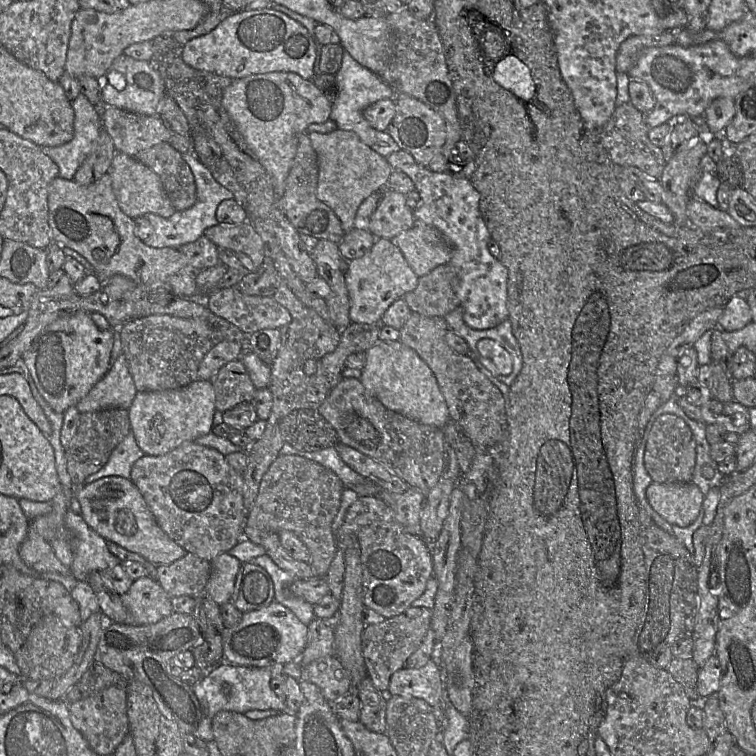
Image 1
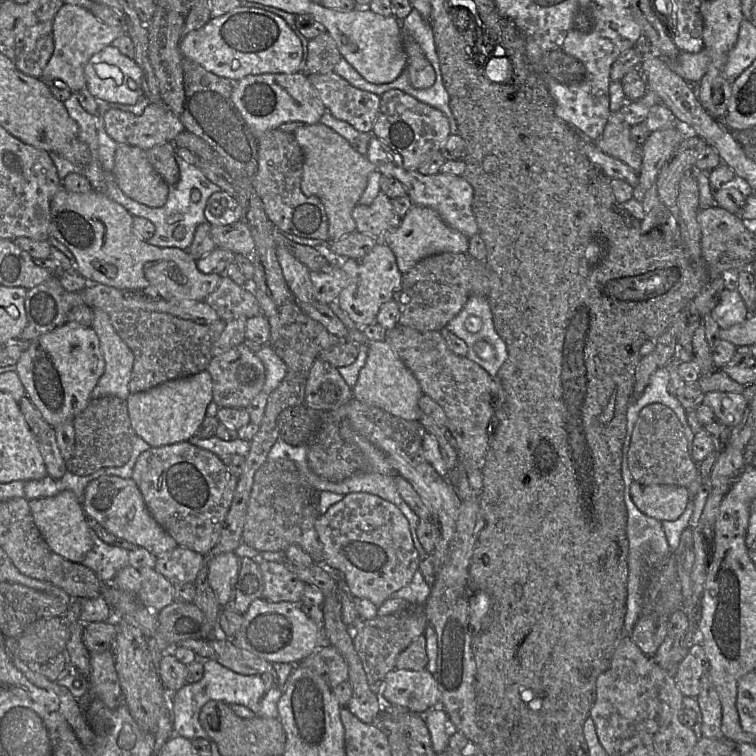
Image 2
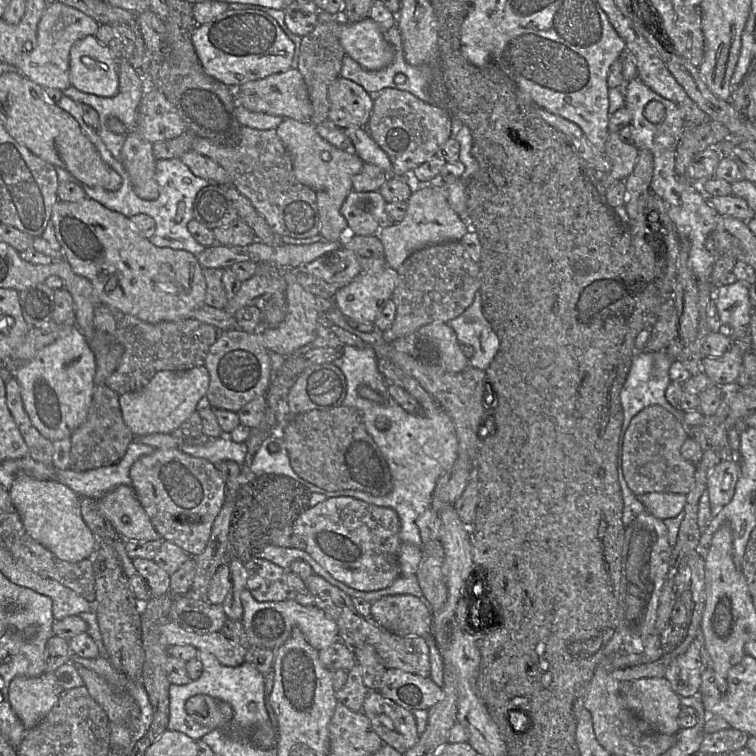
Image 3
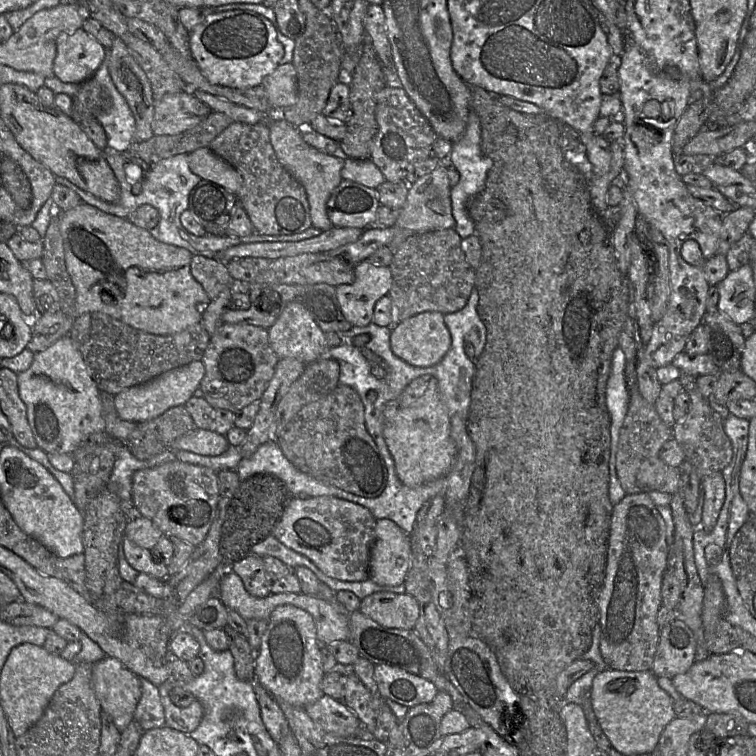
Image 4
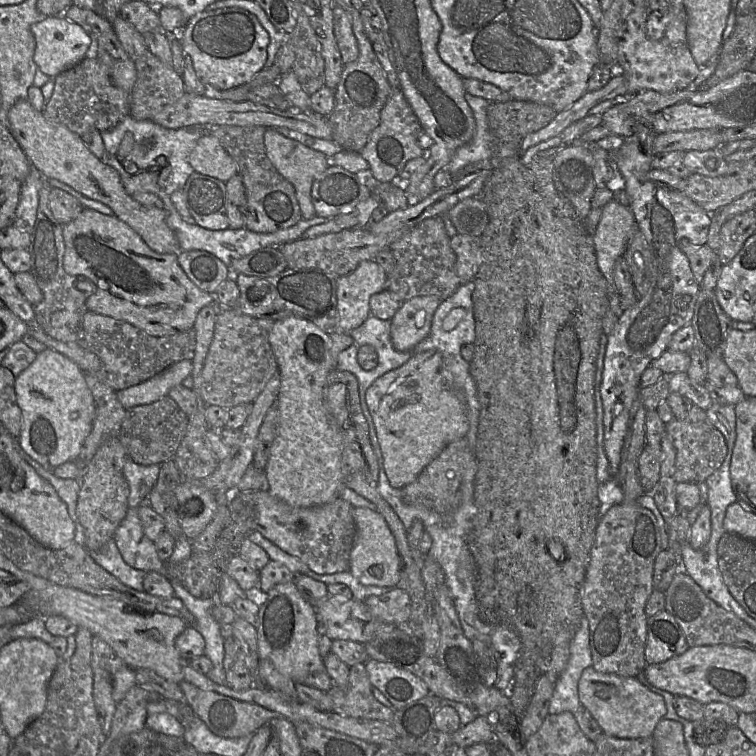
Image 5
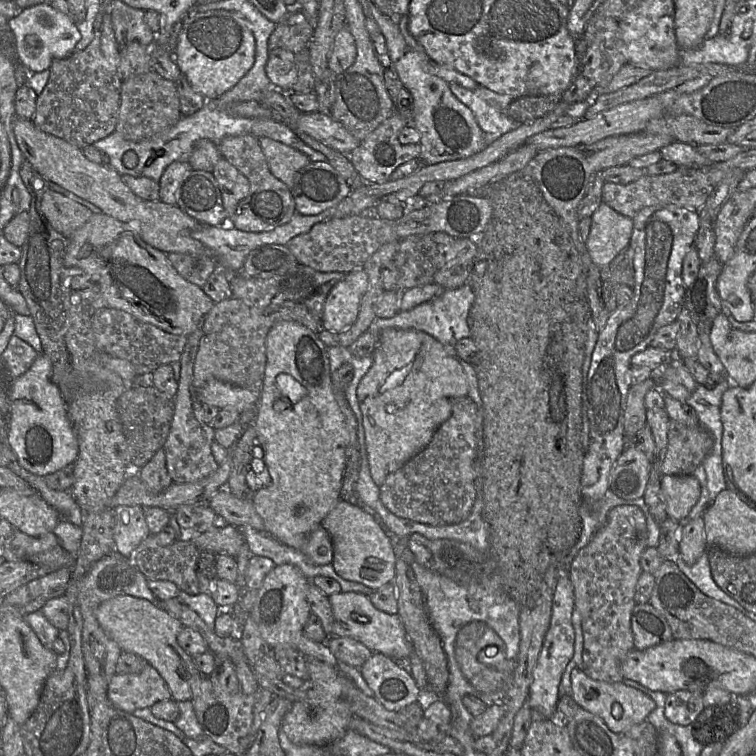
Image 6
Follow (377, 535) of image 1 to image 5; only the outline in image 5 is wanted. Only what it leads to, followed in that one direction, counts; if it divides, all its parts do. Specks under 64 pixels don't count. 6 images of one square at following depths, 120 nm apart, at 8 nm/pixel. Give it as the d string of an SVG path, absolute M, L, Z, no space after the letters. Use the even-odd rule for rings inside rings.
M254 491L257 511L256 530L289 554L296 556L318 574L333 574L350 569L350 554L356 534L354 506L338 497L312 507L294 507L269 491Z

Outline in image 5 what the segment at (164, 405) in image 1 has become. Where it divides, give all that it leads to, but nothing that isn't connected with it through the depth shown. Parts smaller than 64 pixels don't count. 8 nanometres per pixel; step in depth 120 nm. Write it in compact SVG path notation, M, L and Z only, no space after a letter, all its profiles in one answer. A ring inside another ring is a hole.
M191 360L177 362L142 383L118 391L117 398L126 410L151 404L168 396L173 387L182 384L185 378L191 376L192 369Z

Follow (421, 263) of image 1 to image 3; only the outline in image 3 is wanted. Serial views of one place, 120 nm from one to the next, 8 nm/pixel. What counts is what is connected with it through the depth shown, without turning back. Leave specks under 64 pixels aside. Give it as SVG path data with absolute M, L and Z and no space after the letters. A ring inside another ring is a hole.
M441 177L436 182L414 183L414 186L403 220L378 232L384 249L384 258L396 271L414 252L438 243L461 241L468 232L466 221L463 221L449 205Z

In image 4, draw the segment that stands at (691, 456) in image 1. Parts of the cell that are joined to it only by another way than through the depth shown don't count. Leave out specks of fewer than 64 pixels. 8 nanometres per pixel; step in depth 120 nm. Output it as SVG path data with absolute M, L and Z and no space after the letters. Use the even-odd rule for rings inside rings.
M629 316L618 337L619 347L623 350L627 359L625 377L631 395L628 411L620 430L616 455L617 476L626 495L649 493L651 491L671 495L680 490L681 469L667 465L660 459L659 452L664 443L673 438L673 430L661 420L655 405L648 403L639 393L635 363L633 362L633 355L638 353L638 344L632 337L633 325L634 320Z

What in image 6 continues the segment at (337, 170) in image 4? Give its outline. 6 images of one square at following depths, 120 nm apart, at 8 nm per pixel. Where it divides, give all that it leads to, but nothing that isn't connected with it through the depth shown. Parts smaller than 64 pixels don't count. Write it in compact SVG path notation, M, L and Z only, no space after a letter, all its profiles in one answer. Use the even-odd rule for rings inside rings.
M268 137L259 141L272 174L292 189L296 174L311 161L309 156Z

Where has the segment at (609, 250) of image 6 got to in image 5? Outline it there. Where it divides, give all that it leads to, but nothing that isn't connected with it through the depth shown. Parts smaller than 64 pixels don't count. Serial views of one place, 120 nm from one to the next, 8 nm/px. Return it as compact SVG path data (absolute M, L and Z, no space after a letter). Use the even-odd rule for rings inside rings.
M612 200L602 208L597 229L592 235L597 265L604 276L608 294L616 296L614 267L638 230L630 207Z

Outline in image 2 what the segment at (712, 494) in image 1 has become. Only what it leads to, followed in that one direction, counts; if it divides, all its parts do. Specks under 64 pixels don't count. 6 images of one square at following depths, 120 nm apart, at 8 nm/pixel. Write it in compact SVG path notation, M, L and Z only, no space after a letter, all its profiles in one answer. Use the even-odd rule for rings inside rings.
M633 481L629 492L641 512L660 522L677 520L691 501L688 487L641 485Z

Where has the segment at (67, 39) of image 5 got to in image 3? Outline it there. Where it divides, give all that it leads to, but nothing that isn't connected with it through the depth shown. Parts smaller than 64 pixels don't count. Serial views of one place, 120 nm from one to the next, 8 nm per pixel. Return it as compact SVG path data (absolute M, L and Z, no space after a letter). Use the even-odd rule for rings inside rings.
M95 36L78 40L70 49L69 80L82 92L113 97L119 89L117 58Z

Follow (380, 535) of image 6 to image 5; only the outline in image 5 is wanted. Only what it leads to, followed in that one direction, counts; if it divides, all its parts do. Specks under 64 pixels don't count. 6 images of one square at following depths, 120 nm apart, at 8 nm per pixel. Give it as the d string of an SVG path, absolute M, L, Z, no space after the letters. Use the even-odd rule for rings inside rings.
M354 507L356 534L350 554L349 572L363 585L396 587L401 583L401 558L384 517L369 508Z

